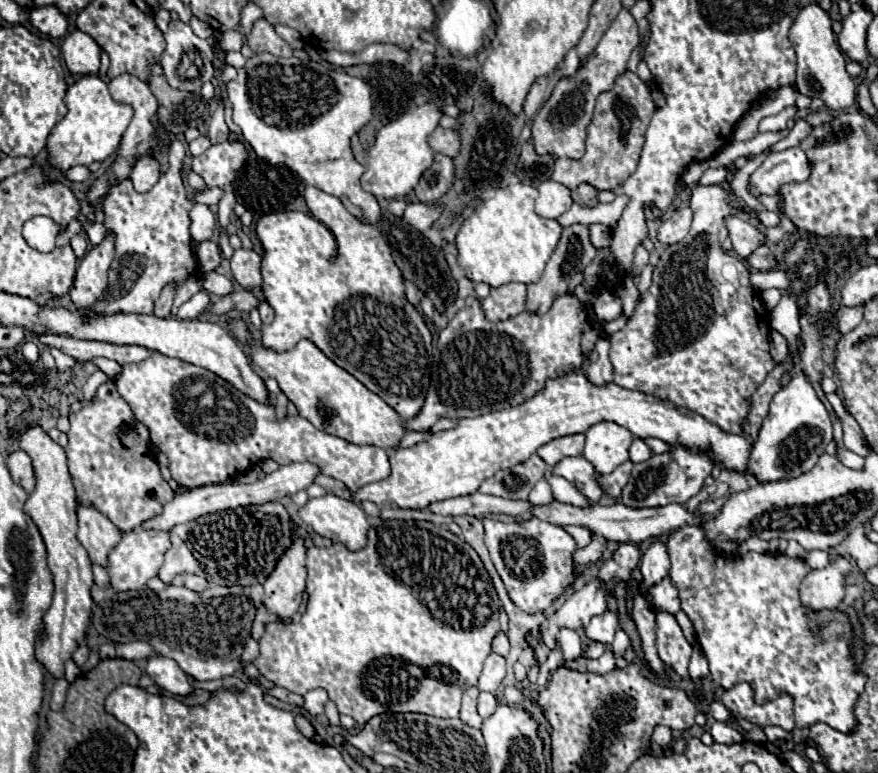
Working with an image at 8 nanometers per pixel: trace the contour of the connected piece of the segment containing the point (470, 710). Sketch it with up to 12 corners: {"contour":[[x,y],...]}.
{"contour":[[477,688],[463,696],[459,718],[475,728],[483,724],[477,714]]}

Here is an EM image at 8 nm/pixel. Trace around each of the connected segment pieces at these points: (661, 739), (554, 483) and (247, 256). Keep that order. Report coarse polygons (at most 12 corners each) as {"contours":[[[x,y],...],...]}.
{"contours":[[[657,726],[653,742],[663,750],[673,742],[671,728]],[[547,470],[553,496],[573,506],[589,506],[587,498],[561,476]],[[239,248],[231,258],[233,278],[245,290],[261,286],[261,256]]]}

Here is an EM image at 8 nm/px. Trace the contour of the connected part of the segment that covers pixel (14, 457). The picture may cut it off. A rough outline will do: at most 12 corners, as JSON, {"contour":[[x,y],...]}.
{"contour":[[27,452],[7,458],[13,482],[33,492],[33,460]]}

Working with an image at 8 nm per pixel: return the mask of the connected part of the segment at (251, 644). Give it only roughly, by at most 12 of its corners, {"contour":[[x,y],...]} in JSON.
{"contour":[[249,636],[245,640],[243,662],[253,662],[259,654],[257,642]]}

